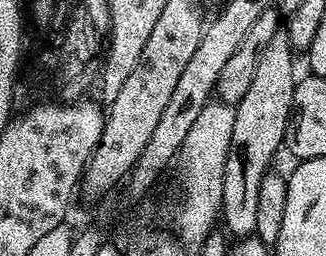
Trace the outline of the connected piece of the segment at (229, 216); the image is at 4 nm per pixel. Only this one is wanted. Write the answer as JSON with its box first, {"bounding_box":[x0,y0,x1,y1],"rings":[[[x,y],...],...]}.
{"bounding_box":[220,26,297,238],"rings":[[[280,26],[276,34],[271,37],[269,45],[265,46],[265,49],[261,52],[261,59],[257,62],[256,73],[253,74],[252,85],[249,86],[248,93],[234,107],[233,138],[230,139],[229,155],[226,158],[220,215],[222,224],[224,223],[226,226],[224,226],[224,229],[235,238],[250,236],[254,233],[257,224],[257,199],[261,178],[267,174],[273,156],[283,144],[288,116],[292,110],[293,90],[297,79],[297,73],[293,68],[293,55],[295,55],[295,50],[289,42],[287,29]]]}

